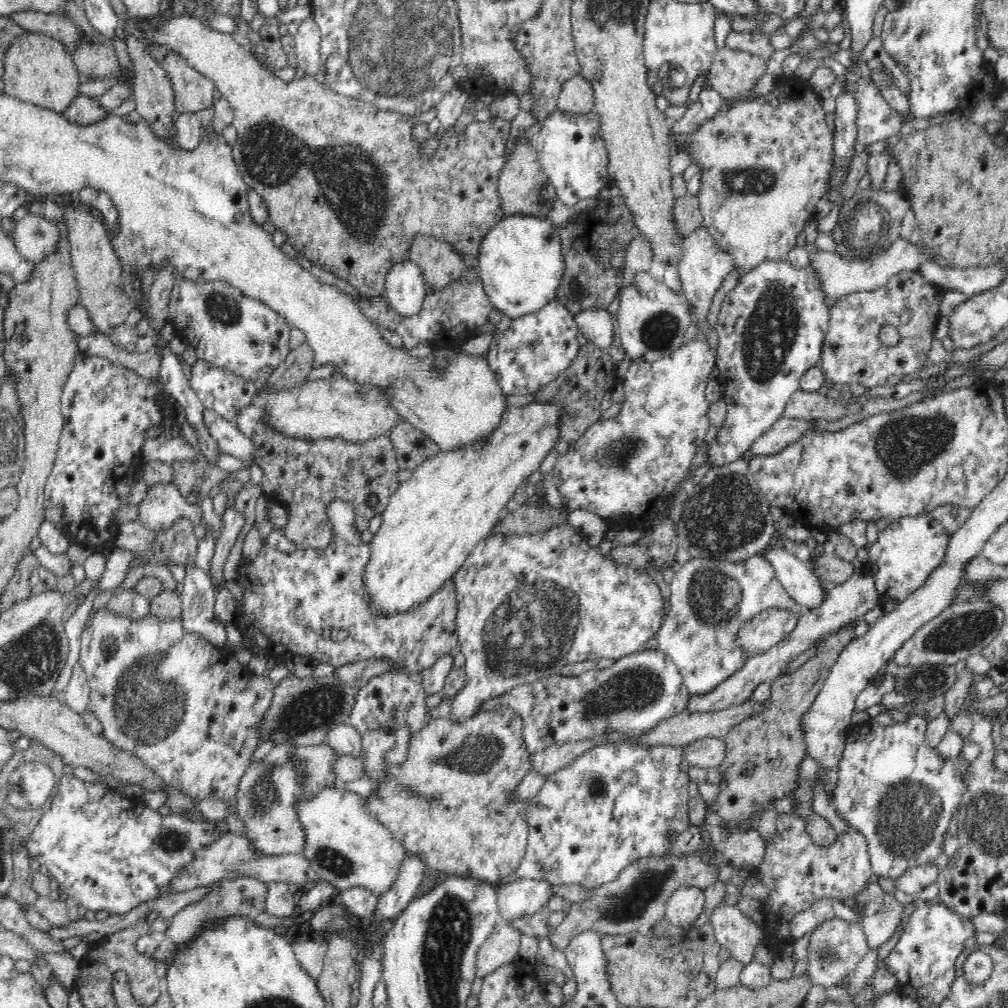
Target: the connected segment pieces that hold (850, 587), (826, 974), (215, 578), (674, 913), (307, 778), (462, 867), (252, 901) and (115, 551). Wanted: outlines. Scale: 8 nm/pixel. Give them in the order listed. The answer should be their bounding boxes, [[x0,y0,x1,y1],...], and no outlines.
[[684,574,879,712],[805,918,868,987],[210,507,246,588],[664,887,704,934],[233,741,340,855],[364,705,531,885],[151,876,268,969],[99,545,134,592]]

